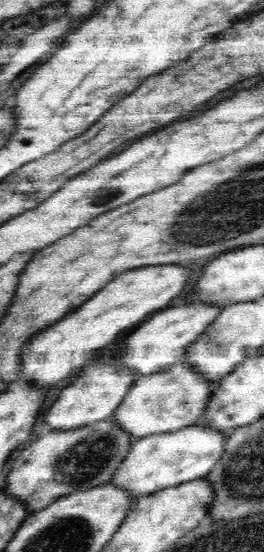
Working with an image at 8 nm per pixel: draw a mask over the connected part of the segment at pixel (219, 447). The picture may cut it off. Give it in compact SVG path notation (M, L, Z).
M195 424L178 431L136 438L132 441L131 453L114 473L111 483L137 498L187 481L205 479L223 457L228 436L229 433Z

